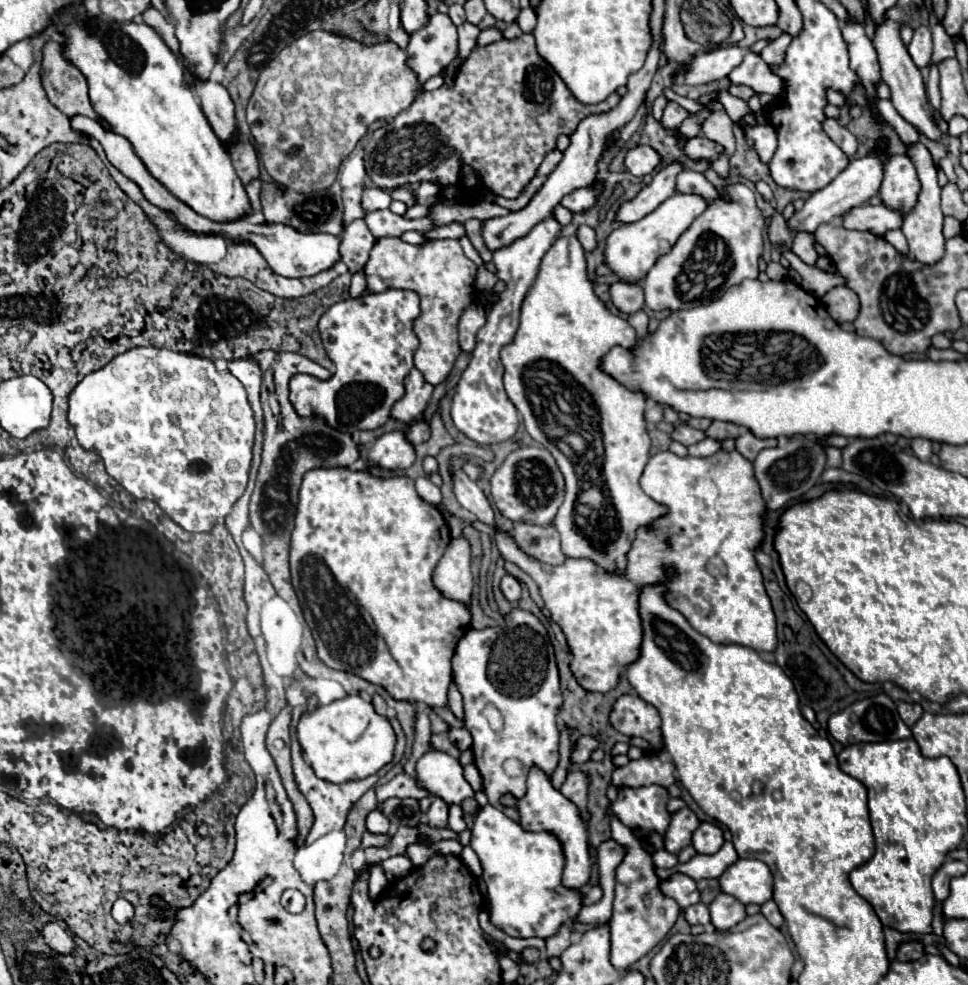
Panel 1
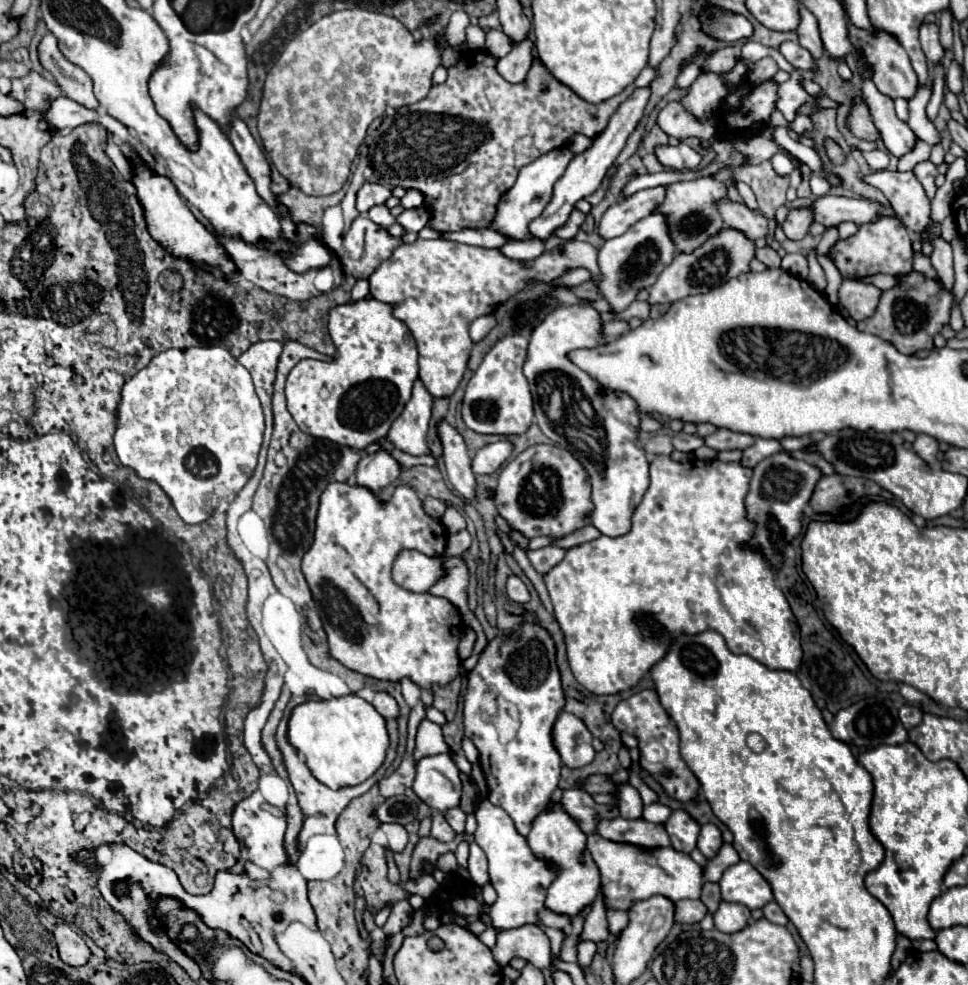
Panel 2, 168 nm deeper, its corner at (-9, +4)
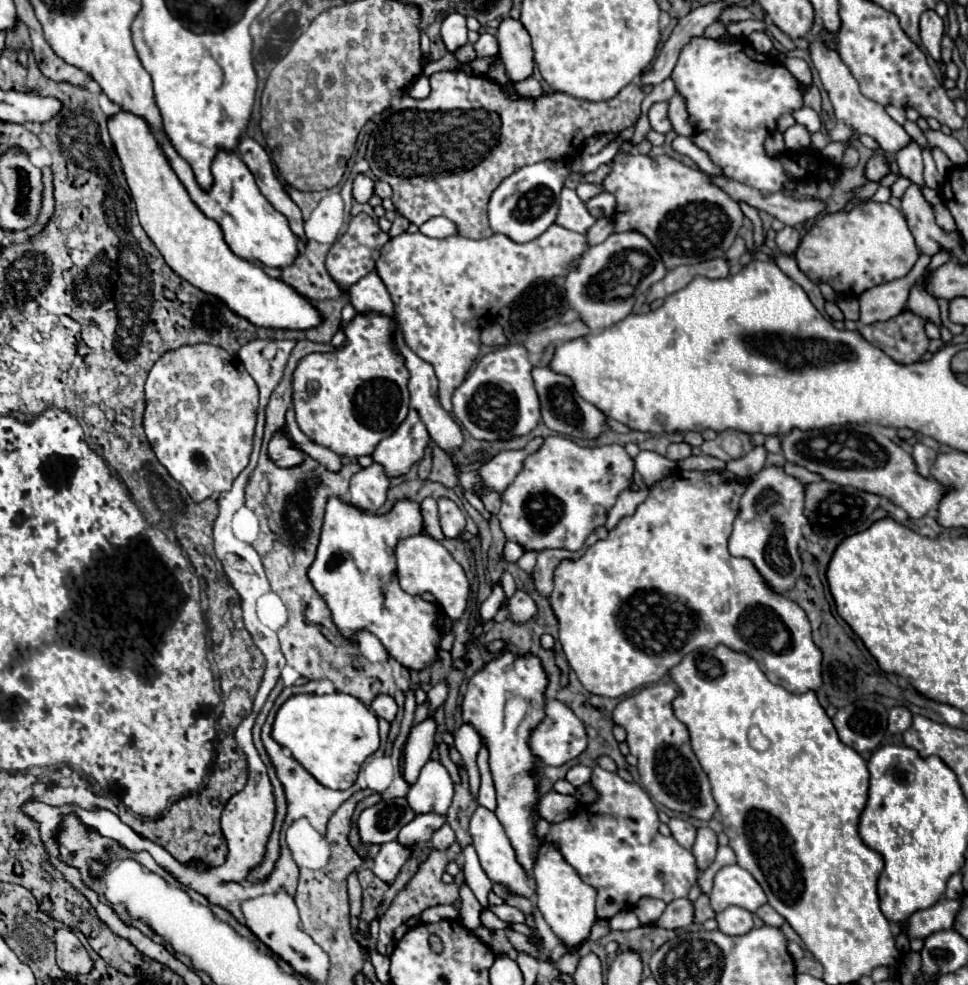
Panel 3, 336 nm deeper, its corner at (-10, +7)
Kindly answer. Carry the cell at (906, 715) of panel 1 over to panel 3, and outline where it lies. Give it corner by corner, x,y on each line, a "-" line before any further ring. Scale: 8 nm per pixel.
892,707
888,711
888,731
890,733
904,733
912,725
912,713
906,707

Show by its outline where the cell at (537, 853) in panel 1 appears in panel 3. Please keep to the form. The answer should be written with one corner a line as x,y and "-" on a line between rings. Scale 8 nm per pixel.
478,807
472,815
472,821
470,821
470,835
472,835
472,845
476,847
478,851
478,857
480,857
480,863
482,863
482,869
486,871
486,875
490,877
492,883
498,883
498,885
504,885
508,889
510,895
520,895
520,897
534,897
536,895
536,887
534,887
534,881
532,877
526,873
526,869
518,863
516,859
516,851
514,847
510,845
510,839
500,823
500,819
496,817
494,811
486,809
486,807

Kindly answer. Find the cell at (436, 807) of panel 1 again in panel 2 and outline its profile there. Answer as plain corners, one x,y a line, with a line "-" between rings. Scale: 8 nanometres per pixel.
433,812
433,818
431,818
431,836
435,836
437,840
443,840
443,842
451,842
455,838
453,828
447,824
447,820
443,818
441,812

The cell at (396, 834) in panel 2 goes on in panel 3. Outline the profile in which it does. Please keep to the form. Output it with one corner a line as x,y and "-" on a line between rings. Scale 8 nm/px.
426,813
426,815
416,815
408,825
404,825
398,833
398,843
408,845
408,847
416,847
422,845
424,841
428,841
432,837
432,831
440,829
444,823
448,821
446,815
438,815
438,813

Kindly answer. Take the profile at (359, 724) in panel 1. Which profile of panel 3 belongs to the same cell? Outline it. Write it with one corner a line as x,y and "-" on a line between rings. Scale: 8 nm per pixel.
346,693
294,695
278,711
272,737
290,749
294,759
330,789
348,789
356,783
362,763
378,751
378,717
360,699

